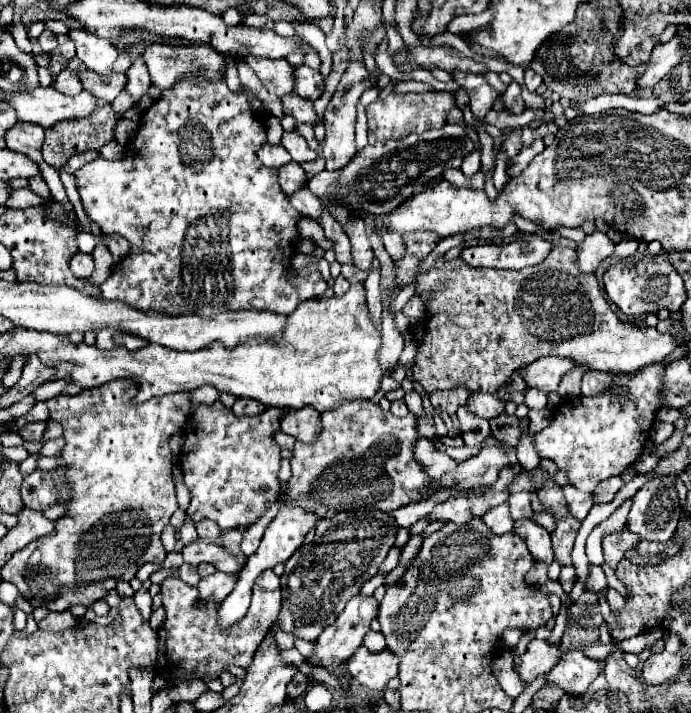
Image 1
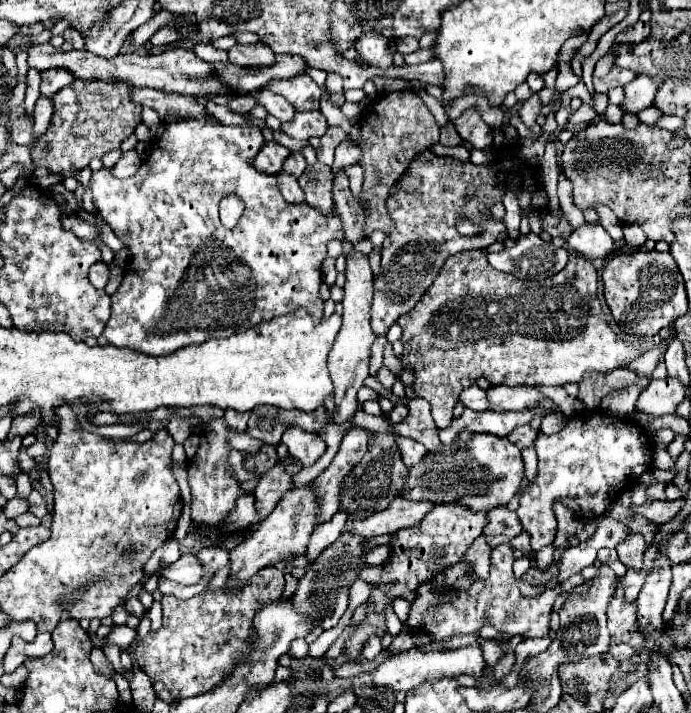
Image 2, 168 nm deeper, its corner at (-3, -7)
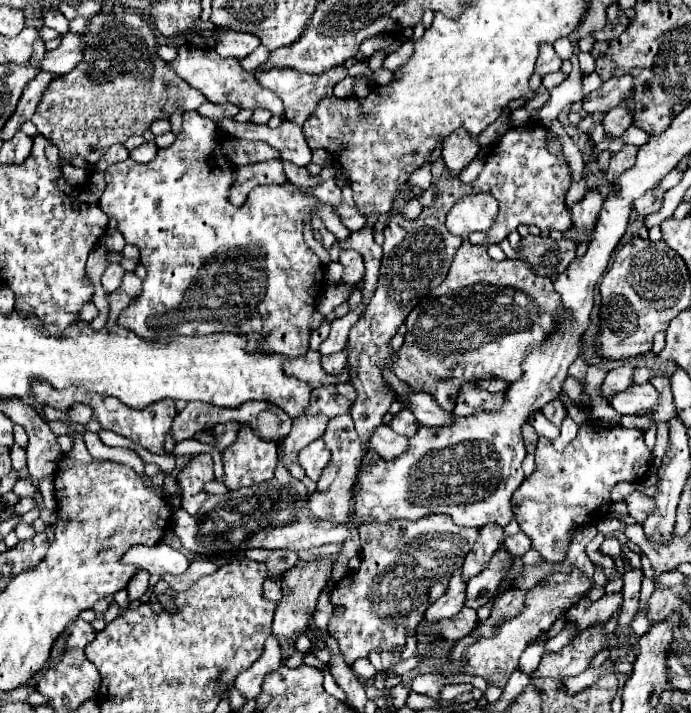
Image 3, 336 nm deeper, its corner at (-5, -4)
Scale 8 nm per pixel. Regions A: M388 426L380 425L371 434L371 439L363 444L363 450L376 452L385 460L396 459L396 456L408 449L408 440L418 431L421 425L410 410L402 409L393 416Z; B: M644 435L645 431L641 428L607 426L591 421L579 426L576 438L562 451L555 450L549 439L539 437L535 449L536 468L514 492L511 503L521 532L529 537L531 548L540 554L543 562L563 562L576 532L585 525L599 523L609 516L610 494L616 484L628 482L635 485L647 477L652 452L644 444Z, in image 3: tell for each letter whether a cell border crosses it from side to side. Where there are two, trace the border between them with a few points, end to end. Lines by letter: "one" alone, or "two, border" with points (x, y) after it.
A: two, border (389, 424), (397, 433), (405, 435), (408, 439)
B: one

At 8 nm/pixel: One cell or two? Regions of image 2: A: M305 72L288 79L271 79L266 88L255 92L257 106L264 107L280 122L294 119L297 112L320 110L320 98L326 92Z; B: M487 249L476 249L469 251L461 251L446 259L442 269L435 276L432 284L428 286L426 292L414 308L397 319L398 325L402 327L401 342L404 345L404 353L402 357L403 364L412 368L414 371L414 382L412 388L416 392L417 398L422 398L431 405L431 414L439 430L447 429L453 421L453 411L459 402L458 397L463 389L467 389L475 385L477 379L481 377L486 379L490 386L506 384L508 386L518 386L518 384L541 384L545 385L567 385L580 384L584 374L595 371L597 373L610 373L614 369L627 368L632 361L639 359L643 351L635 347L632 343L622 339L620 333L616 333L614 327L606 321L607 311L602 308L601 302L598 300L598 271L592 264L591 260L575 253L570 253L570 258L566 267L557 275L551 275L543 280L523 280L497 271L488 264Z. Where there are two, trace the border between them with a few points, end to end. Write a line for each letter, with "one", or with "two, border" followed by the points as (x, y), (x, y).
A: two, border (266, 88), (284, 97), (294, 107), (296, 112)
B: one

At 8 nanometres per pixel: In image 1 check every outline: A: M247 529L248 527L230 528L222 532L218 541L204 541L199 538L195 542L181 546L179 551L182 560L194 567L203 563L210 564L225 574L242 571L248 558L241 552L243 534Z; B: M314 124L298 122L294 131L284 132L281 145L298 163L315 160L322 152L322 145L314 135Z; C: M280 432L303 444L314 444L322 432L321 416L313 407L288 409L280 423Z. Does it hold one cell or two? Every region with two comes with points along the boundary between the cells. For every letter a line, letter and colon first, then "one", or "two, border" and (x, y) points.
A: two, border (216, 541), (232, 555), (241, 553)
B: two, border (294, 131), (299, 133), (306, 143), (319, 153)
C: one

